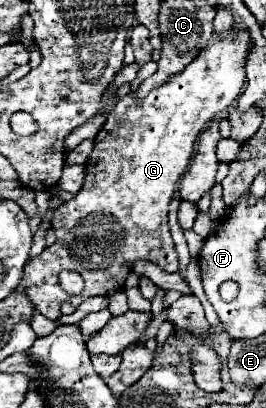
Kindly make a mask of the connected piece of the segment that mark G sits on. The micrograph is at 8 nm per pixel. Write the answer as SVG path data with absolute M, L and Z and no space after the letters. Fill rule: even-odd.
M234 31L222 39L214 35L210 45L184 71L152 89L140 103L126 95L114 105L84 165L88 175L82 189L52 215L56 243L26 263L16 287L18 293L30 297L44 317L58 319L58 309L64 301L78 307L88 297L110 297L122 291L138 259L152 261L168 273L178 269L178 255L168 227L168 207L176 181L192 159L200 131L218 113L226 111L244 87L242 53L246 53L246 37L234 41ZM62 269L82 275L84 291L80 295L62 291L58 281Z

